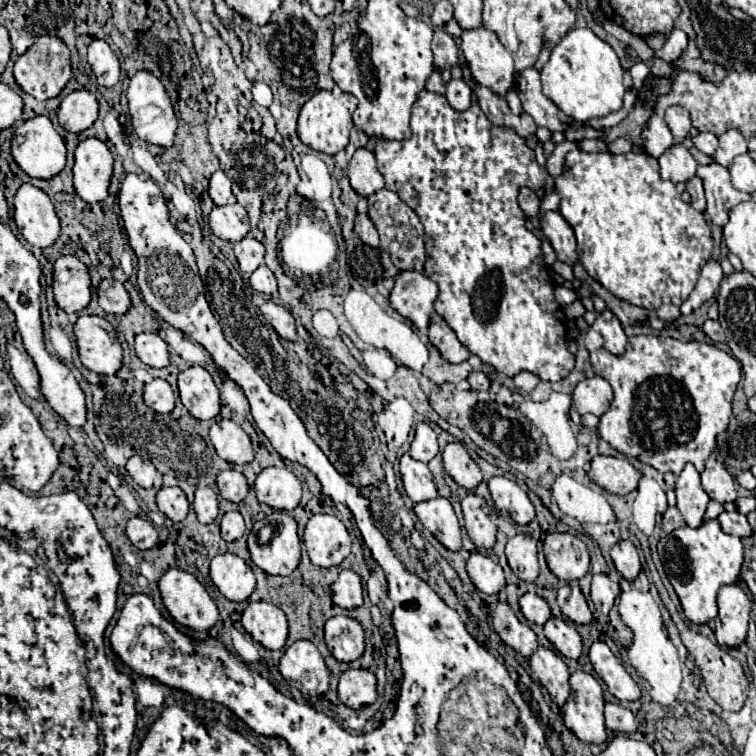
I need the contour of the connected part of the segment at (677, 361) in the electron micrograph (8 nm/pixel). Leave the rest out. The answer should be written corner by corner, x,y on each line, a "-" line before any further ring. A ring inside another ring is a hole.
637,335
629,339
627,351
623,355
613,355
601,347
591,353
591,363
595,375
607,379
615,393
609,411
601,417
599,423
599,433
609,445
625,455
653,465
663,473
673,471
675,475
679,475
687,461
703,471
703,461
715,449
715,437
727,429
731,417
731,399
741,379
741,365
737,359
709,343
683,343
671,337
-
677,399
691,399
691,403
681,405
677,403

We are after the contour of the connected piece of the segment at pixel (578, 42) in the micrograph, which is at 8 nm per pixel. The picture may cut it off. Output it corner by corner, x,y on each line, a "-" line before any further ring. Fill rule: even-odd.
571,29
559,45
553,47
549,61
541,69
541,83
543,83
543,93
571,119
577,121
587,121
587,119
601,119
607,117
613,111
619,111
623,107
623,67
619,63
617,53
609,43
599,39
591,29

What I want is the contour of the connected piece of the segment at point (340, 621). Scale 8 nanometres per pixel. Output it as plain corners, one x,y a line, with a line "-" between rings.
335,615
325,623
325,643
337,661
355,661
365,649
365,631
361,623
347,615

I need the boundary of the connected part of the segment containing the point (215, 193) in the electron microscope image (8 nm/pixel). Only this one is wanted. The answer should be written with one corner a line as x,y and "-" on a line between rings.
215,171
209,183
209,195
213,199
215,205
227,205
233,201
233,193
231,193
231,179
227,177
225,171

